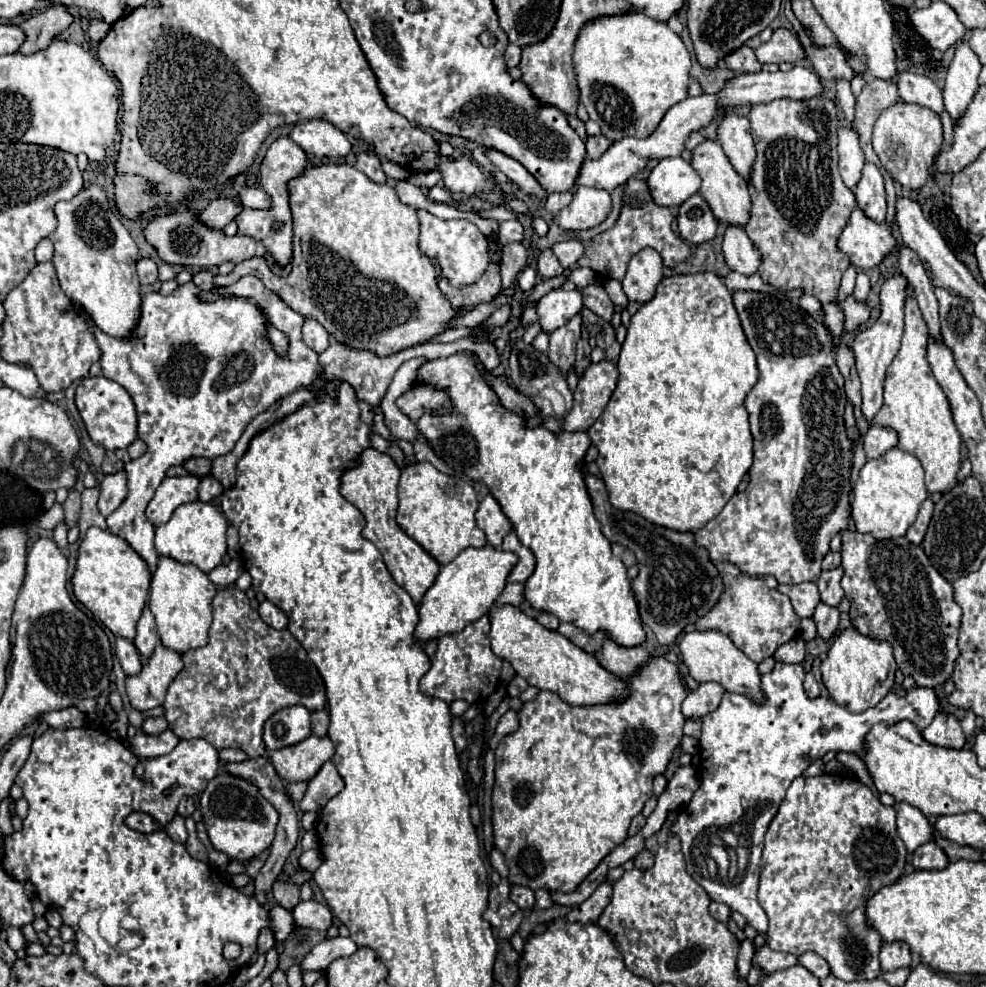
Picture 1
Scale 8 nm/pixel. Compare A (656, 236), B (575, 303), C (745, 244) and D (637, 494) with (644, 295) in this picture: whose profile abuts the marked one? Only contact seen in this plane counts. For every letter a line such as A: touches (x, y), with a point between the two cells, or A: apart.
A: touches (639, 251)
B: apart
C: apart
D: touches (654, 293)

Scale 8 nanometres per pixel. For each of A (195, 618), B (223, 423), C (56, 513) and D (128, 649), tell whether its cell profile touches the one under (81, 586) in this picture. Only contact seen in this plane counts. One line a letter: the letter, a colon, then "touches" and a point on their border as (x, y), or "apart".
A: touches (148, 590)
B: touches (132, 548)
C: apart
D: touches (125, 637)

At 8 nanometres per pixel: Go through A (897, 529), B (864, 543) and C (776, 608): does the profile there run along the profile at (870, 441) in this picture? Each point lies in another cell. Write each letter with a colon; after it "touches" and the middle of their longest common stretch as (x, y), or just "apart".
A: touches (883, 454)
B: apart
C: apart

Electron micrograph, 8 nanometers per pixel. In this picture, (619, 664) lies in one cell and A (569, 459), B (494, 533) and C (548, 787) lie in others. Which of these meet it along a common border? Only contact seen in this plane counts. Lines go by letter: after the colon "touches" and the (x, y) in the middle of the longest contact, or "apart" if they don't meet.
A: touches (622, 645)
B: apart
C: touches (637, 668)

